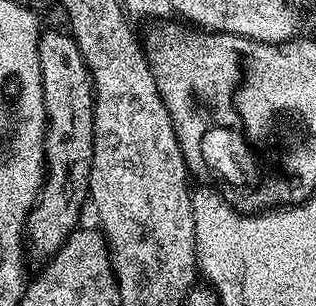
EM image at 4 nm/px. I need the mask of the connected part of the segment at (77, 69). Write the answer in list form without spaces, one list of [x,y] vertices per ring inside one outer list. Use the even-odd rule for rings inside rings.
[[[43,29],[38,39],[40,80],[46,109],[46,173],[42,180],[42,190],[26,218],[24,238],[29,253],[31,250],[32,253],[39,254],[42,260],[53,256],[66,242],[66,237],[73,230],[79,229],[80,222],[77,222],[77,218],[82,214],[82,205],[85,207],[88,202],[94,151],[94,81],[80,48],[74,42],[74,35],[62,30]]]

